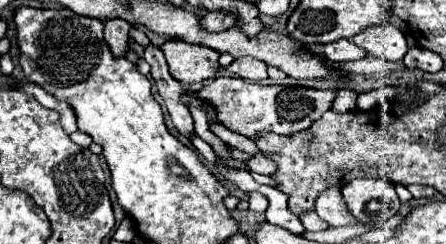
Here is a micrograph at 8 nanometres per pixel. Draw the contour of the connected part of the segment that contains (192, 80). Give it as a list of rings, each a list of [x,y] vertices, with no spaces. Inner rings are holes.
[[[169,40],[161,46],[165,54],[171,76],[183,86],[201,84],[215,78],[219,70],[219,52],[201,44],[191,44],[185,40]]]

